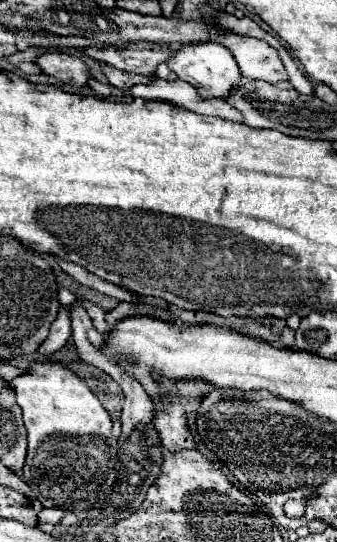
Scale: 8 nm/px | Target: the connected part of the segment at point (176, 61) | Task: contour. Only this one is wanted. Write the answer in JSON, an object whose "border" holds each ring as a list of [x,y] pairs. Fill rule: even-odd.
{"border":[[[214,41],[180,45],[180,49],[176,53],[172,53],[172,57],[168,59],[168,67],[182,81],[194,85],[204,99],[208,99],[208,97],[220,97],[220,99],[224,99],[230,93],[230,89],[236,87],[240,83],[240,79],[242,79],[232,53],[226,47],[222,47],[220,43],[214,43]]]}

